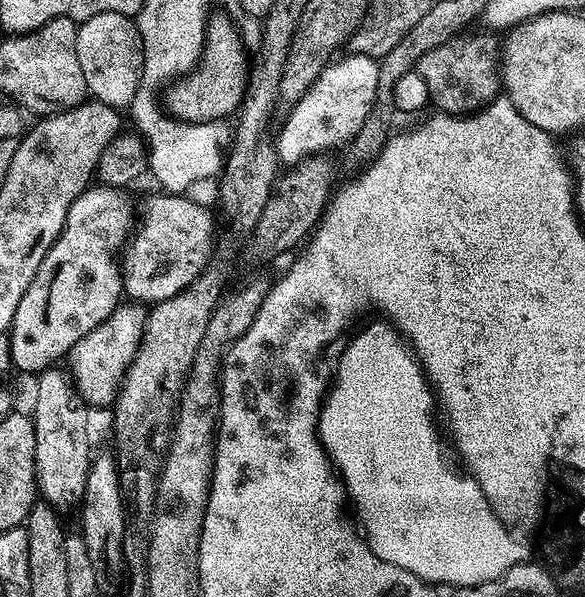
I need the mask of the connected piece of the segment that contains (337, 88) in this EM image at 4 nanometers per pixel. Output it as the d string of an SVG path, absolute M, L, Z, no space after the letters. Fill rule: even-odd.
M349 53L345 57L338 56L326 65L324 71L311 83L311 87L297 101L292 102L289 118L280 125L279 132L275 137L277 146L277 159L282 166L299 164L304 157L311 157L315 153L325 153L333 151L336 145L348 146L353 137L362 127L364 120L373 109L376 101L376 88L378 86L379 71L378 62L371 57L365 57L359 53Z

